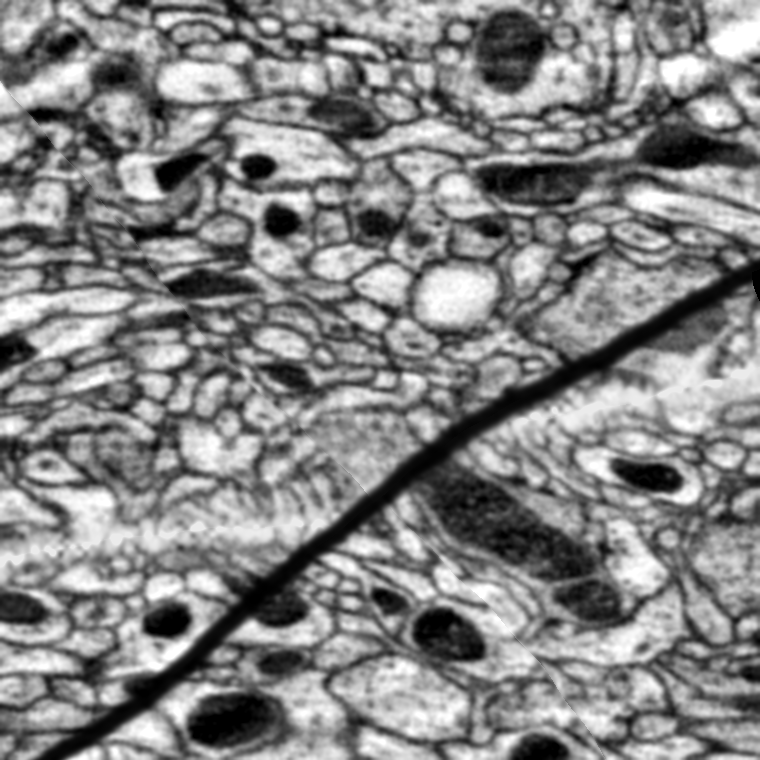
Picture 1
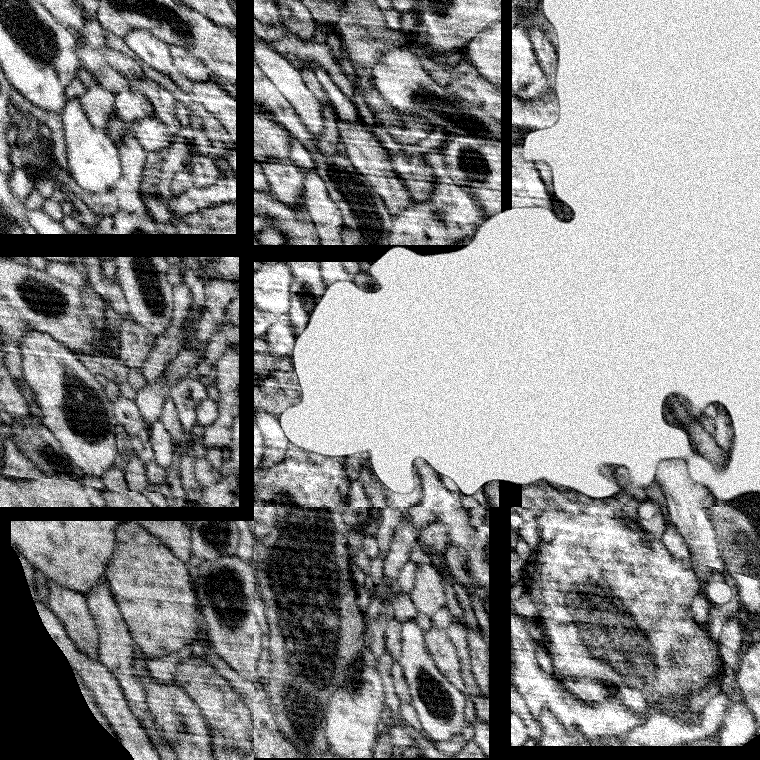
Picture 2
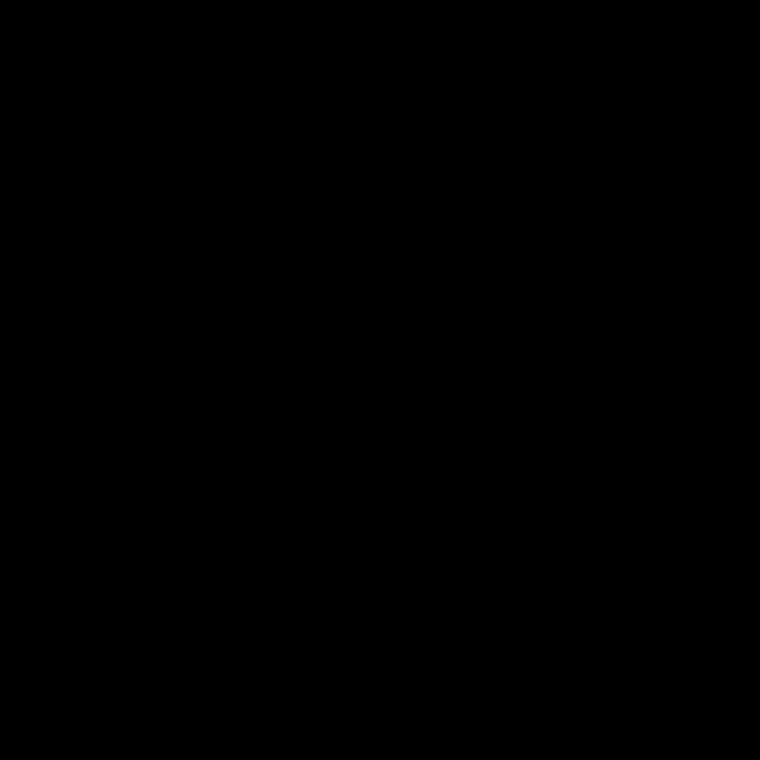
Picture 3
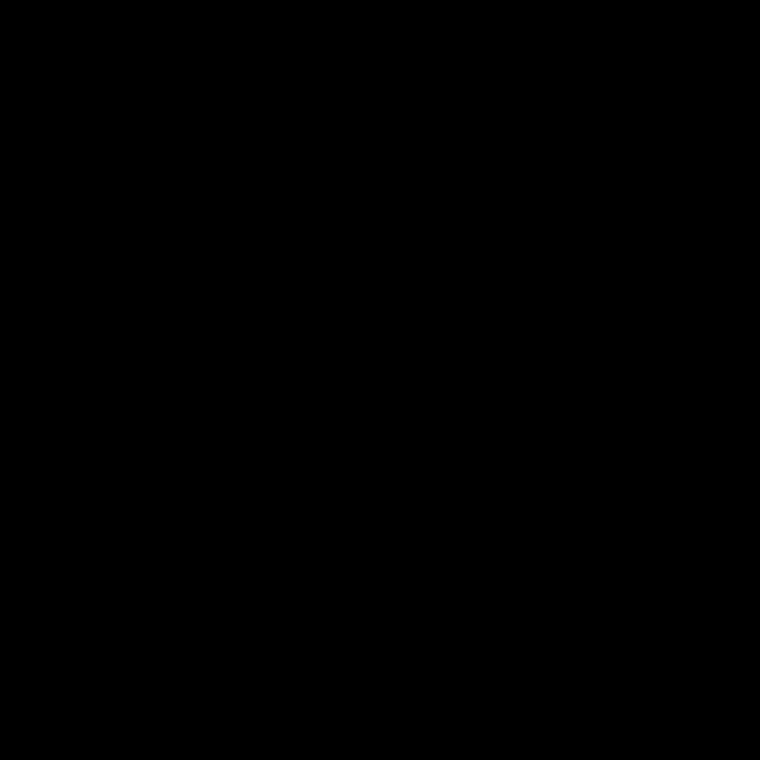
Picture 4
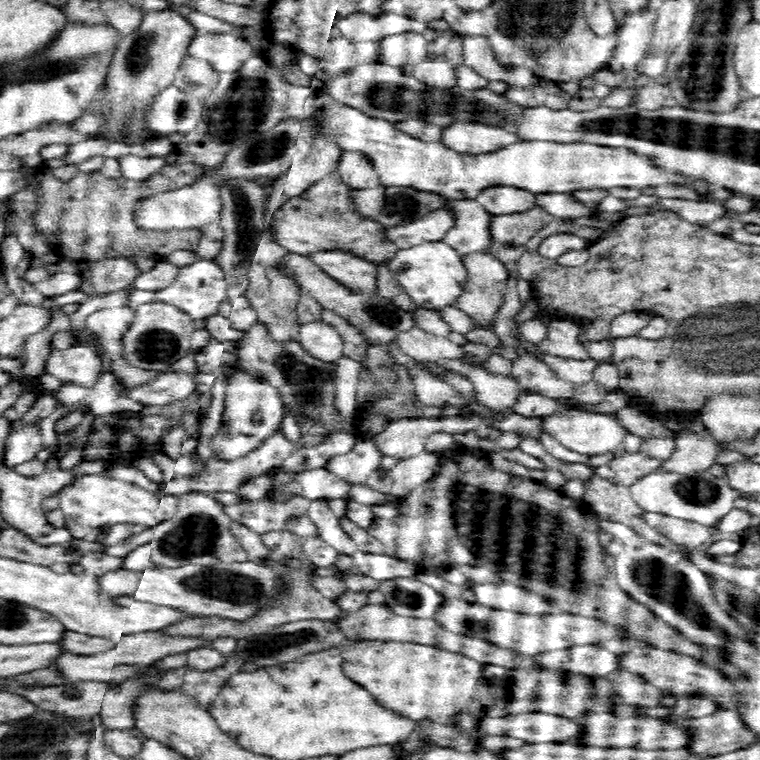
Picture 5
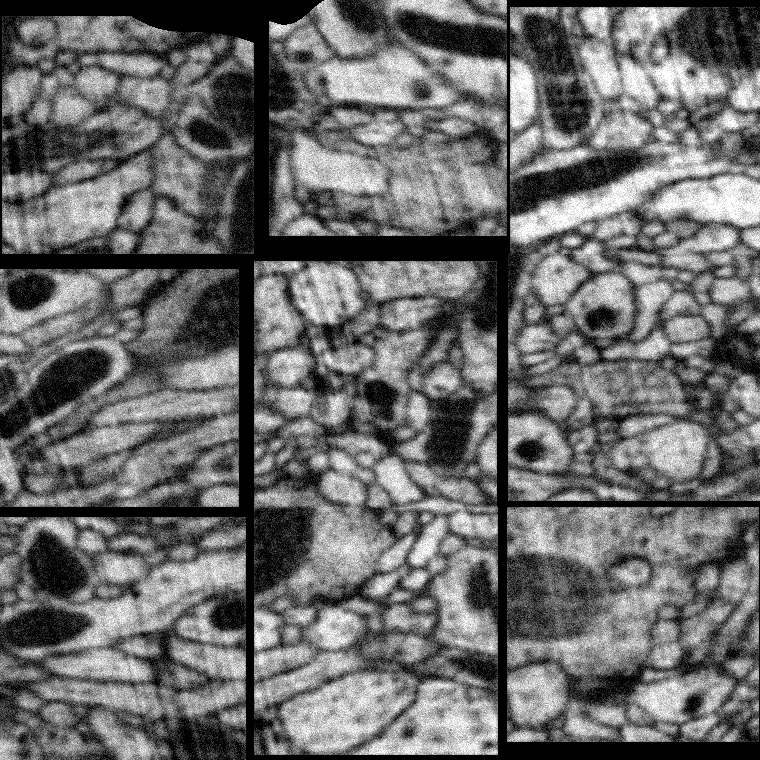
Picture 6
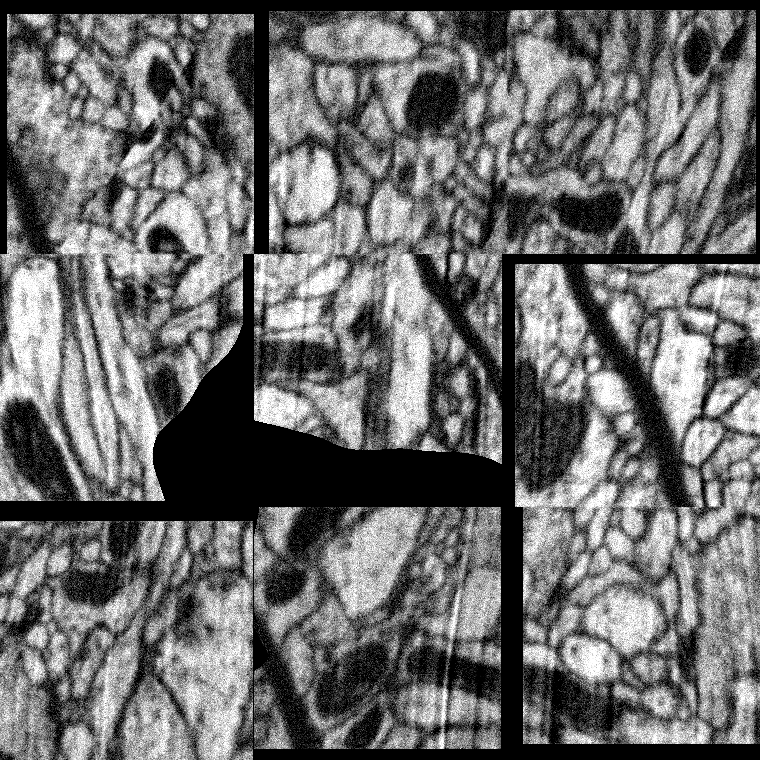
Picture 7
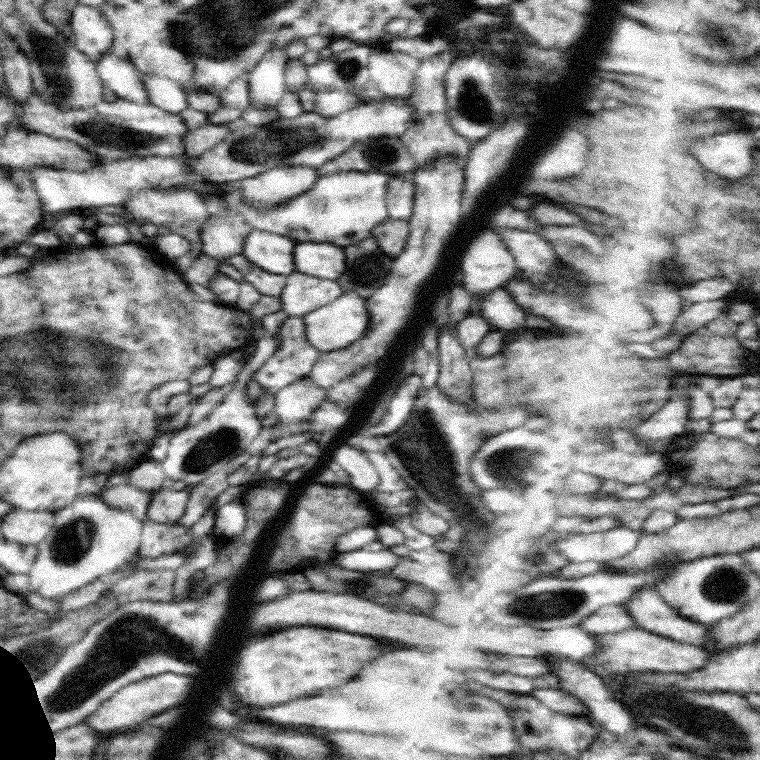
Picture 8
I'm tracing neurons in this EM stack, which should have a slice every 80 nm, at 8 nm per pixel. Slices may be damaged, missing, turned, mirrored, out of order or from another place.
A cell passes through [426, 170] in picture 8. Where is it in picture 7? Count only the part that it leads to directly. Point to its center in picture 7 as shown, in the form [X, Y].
[278, 85]

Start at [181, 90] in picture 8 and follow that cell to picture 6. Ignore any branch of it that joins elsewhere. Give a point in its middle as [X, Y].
[636, 83]

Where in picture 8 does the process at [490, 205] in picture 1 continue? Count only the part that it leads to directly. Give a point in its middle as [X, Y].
[269, 252]

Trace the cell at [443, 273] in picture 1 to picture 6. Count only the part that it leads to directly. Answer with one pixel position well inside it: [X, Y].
[278, 325]

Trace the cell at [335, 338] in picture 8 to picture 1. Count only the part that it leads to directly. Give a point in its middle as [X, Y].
[389, 286]

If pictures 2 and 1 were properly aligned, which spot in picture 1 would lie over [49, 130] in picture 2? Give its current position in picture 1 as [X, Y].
[34, 526]

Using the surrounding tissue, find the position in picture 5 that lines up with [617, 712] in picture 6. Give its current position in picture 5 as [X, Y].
[651, 445]

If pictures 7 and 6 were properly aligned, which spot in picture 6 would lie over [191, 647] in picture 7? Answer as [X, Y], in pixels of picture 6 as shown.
[457, 708]

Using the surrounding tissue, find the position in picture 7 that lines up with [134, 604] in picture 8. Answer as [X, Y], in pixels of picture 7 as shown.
[0, 429]

